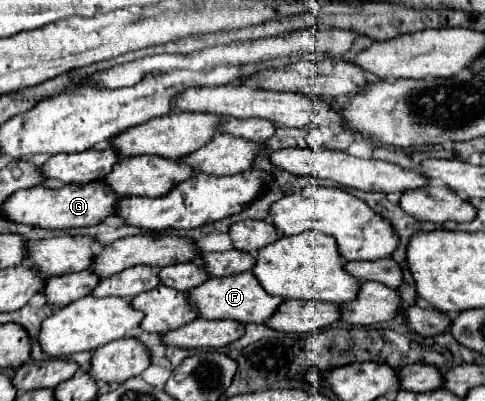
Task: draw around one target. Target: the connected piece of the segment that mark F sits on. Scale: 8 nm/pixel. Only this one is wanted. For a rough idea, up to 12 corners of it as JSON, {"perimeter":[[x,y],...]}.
{"perimeter":[[251,273],[189,293],[205,319],[265,323],[285,301]]}

